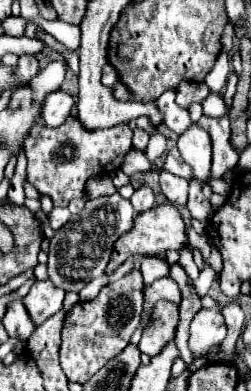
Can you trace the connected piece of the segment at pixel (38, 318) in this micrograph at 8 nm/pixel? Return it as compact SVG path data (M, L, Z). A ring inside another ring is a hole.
M50 280L44 282L34 282L30 292L24 296L24 306L32 318L32 322L38 326L52 314L56 314L62 308L64 300L64 290L54 286Z

